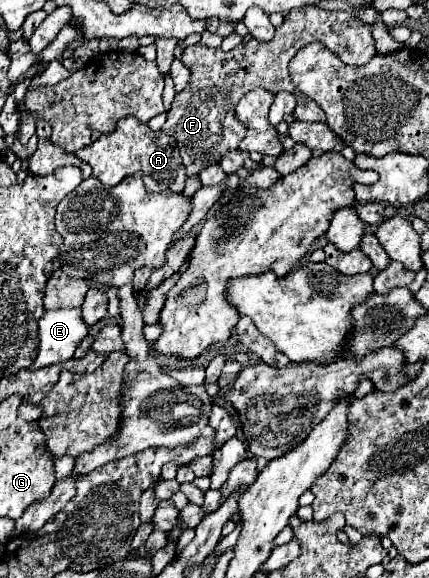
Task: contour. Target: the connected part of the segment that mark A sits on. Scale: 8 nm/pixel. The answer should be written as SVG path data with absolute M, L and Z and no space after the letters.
M123 117L111 135L99 137L89 147L79 149L75 155L93 167L93 177L97 177L105 187L113 187L121 179L135 173L143 175L147 191L161 191L171 195L181 193L185 187L185 167L181 163L175 141L163 131L151 131L135 117Z

